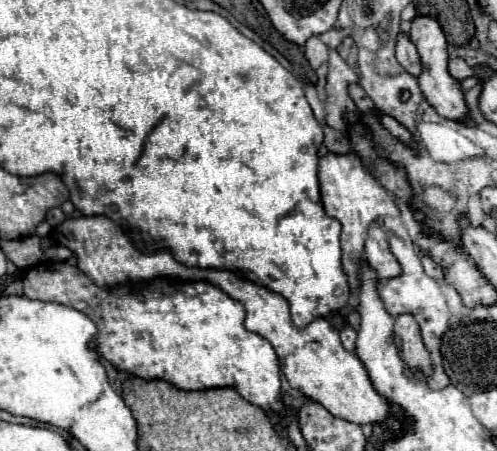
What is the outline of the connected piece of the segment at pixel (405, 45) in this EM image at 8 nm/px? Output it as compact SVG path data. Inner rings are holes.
M404 33L398 35L396 59L398 59L398 63L406 69L408 75L412 75L412 77L420 77L420 75L422 75L422 65L420 65L420 59L418 59L418 51L416 51L416 47L410 43L408 35L404 35Z

